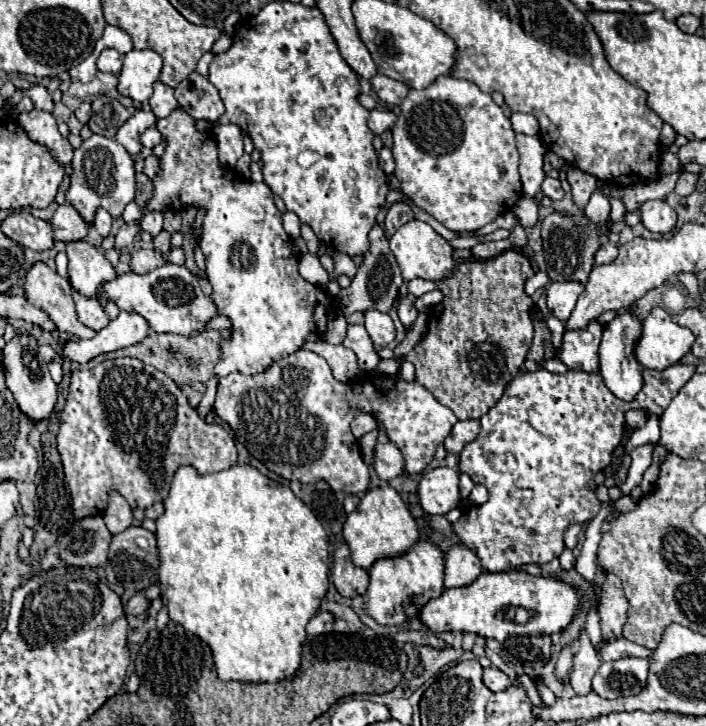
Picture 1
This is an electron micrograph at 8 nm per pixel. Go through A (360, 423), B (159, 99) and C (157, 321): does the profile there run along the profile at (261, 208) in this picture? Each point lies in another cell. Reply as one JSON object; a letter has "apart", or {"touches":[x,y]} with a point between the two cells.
{"A":"apart","B":{"touches":[168,114]},"C":{"touches":[214,304]}}

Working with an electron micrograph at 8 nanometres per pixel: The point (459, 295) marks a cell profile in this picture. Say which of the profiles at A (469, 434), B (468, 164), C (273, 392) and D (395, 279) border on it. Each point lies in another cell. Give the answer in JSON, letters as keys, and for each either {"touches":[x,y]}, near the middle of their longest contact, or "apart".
{"A":{"touches":[470,418]},"B":"apart","C":{"touches":[437,400]},"D":"apart"}

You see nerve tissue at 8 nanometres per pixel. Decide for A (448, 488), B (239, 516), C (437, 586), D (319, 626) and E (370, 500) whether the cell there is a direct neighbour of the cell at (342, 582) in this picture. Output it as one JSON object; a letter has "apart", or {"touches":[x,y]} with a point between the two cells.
{"A":"apart","B":{"touches":[329,573]},"C":{"touches":[368,582]},"D":"apart","E":{"touches":[351,557]}}

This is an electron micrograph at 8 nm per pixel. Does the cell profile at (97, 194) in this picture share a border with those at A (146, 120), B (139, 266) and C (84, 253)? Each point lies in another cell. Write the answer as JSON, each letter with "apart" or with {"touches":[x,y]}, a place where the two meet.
{"A":{"touches":[124,148]},"B":"apart","C":"apart"}

